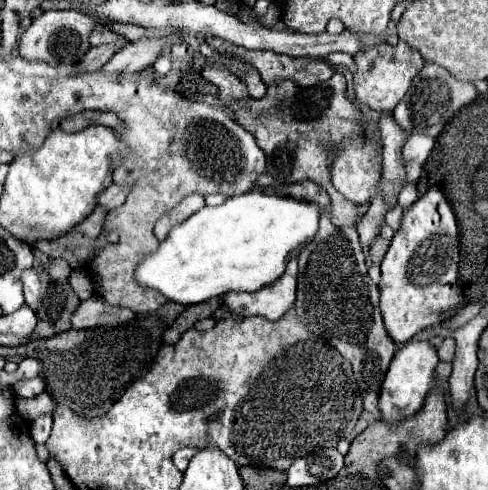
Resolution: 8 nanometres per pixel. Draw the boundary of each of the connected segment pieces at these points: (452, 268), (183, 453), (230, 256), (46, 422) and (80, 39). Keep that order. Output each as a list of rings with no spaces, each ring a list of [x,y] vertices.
[[[430,187],[402,215],[400,229],[382,261],[380,309],[388,335],[396,343],[410,341],[420,329],[442,323],[466,305],[458,285],[458,225],[446,195]]]
[[[188,447],[188,449],[176,451],[176,455],[174,455],[174,465],[176,465],[180,471],[186,471],[188,461],[190,461],[198,451],[200,451],[200,449],[196,449],[196,447]]]
[[[252,189],[240,197],[230,197],[218,207],[202,207],[186,223],[176,225],[168,239],[160,247],[144,257],[136,269],[136,281],[144,287],[152,287],[180,305],[196,305],[212,297],[226,295],[230,291],[256,291],[276,281],[294,249],[310,243],[318,233],[318,219],[322,209],[316,203],[308,203],[284,195],[268,195],[262,189]]]
[[[42,415],[36,421],[32,421],[30,435],[36,443],[46,443],[50,437],[50,431],[52,431],[52,415]]]
[[[78,9],[64,11],[44,11],[40,17],[32,21],[32,25],[24,31],[18,43],[18,51],[28,61],[44,61],[50,65],[62,63],[78,63],[90,49],[90,35],[96,29],[112,29],[114,21],[96,19],[96,15],[88,15]]]

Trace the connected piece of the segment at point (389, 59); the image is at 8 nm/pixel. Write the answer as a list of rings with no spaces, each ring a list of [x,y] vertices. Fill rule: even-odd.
[[[398,41],[398,45],[388,45],[388,43],[374,45],[368,51],[356,53],[354,61],[358,65],[358,71],[354,73],[356,99],[360,103],[368,105],[370,109],[384,111],[384,113],[390,113],[402,101],[402,97],[410,89],[412,79],[424,67],[422,55],[416,49],[412,49],[408,43],[404,43],[404,41]]]

